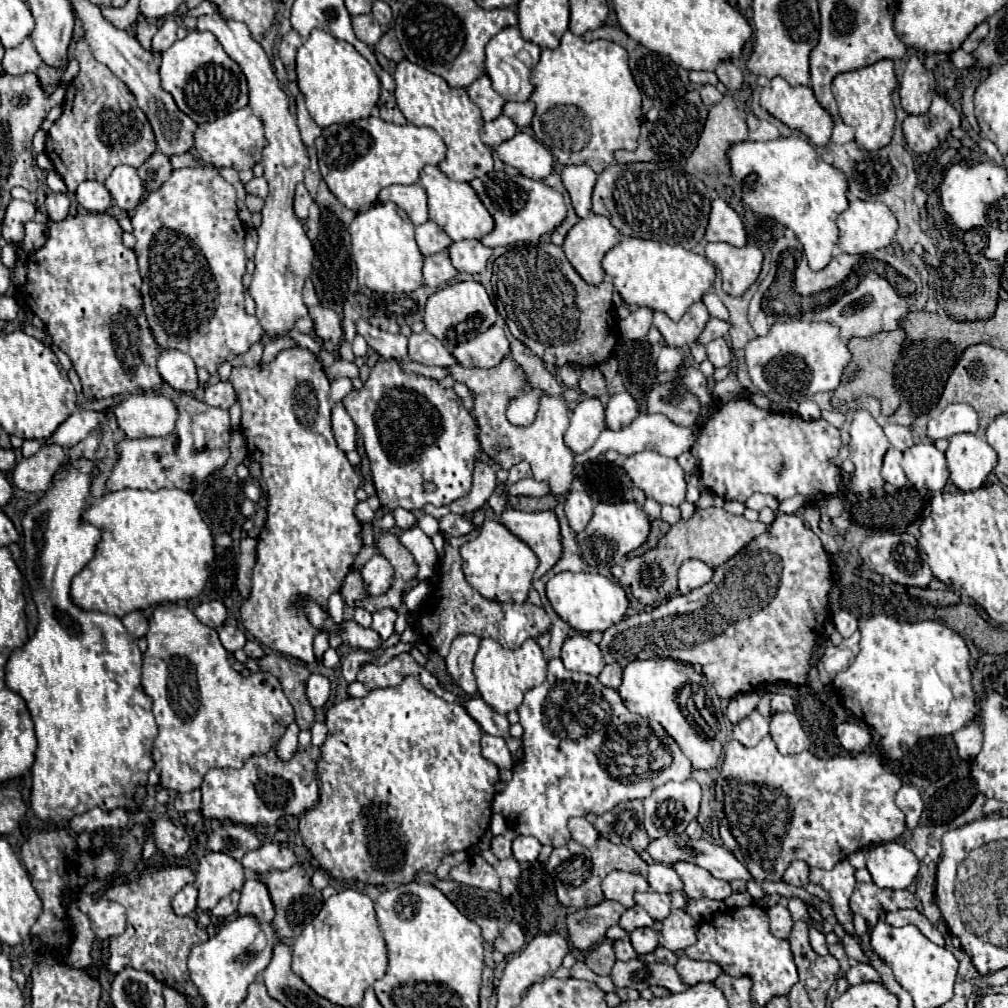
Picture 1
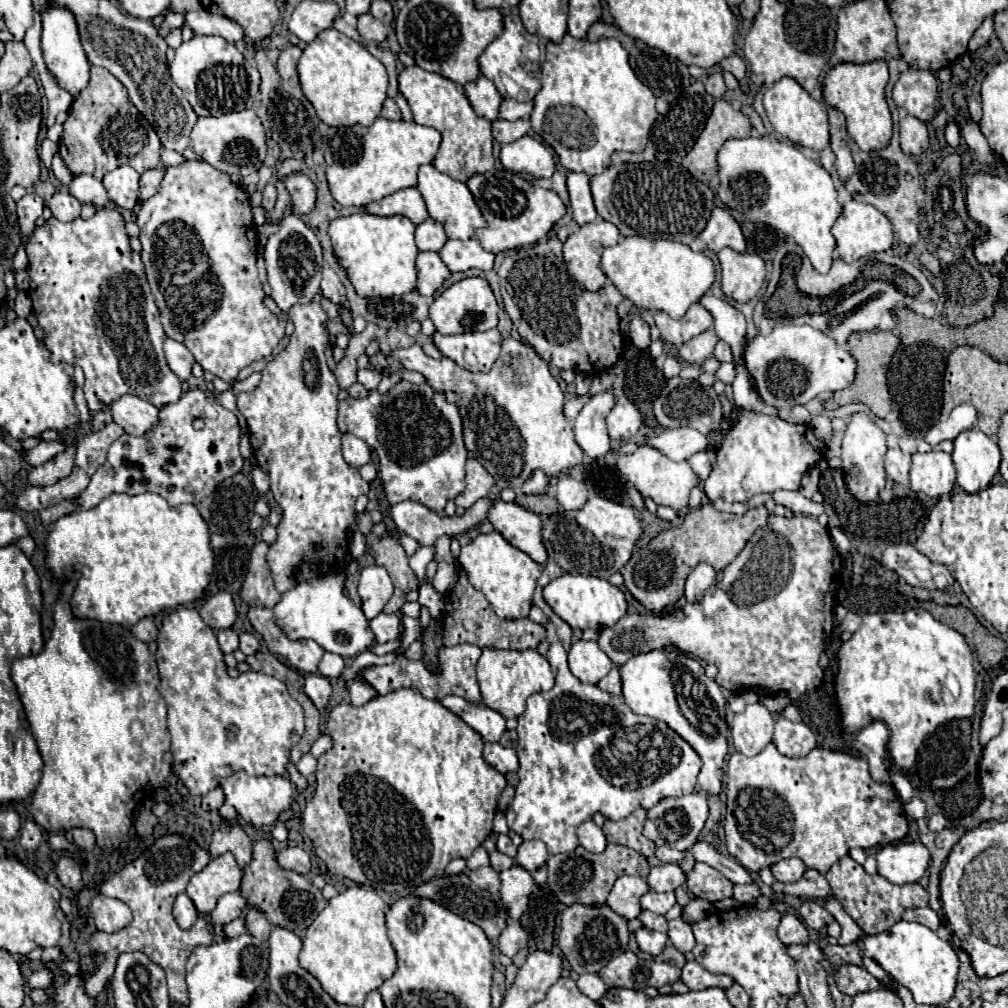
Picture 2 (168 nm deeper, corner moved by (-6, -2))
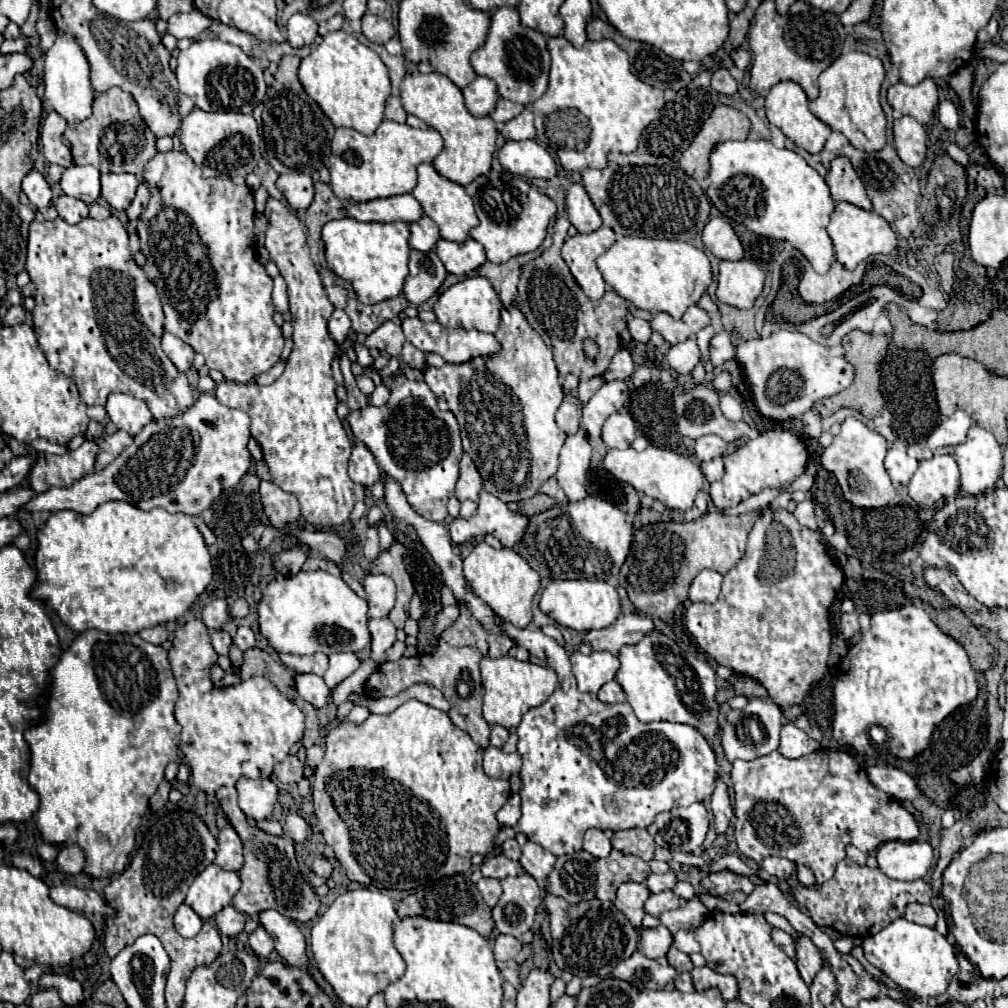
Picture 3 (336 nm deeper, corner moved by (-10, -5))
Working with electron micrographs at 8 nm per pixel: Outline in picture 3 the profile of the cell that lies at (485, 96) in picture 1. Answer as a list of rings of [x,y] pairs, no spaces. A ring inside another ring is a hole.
[[[476,77],[468,87],[462,89],[462,93],[466,99],[466,109],[474,117],[490,115],[498,101],[496,83],[490,77]]]

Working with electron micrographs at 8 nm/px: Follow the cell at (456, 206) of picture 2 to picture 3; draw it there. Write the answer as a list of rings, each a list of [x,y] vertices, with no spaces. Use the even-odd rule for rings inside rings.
[[[422,163],[418,167],[418,185],[414,187],[412,195],[418,199],[418,203],[422,205],[424,213],[434,219],[434,223],[440,227],[440,233],[444,239],[448,241],[460,241],[464,243],[470,237],[470,229],[476,227],[480,221],[476,217],[472,199],[468,197],[466,189],[454,181],[448,181],[446,177],[442,177],[432,163]]]

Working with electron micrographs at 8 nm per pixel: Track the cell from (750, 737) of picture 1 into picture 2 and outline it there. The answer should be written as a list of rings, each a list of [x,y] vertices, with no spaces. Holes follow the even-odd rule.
[[[760,702],[750,704],[748,712],[734,716],[730,732],[736,752],[744,756],[756,756],[758,752],[764,750],[766,744],[772,742],[774,716]]]

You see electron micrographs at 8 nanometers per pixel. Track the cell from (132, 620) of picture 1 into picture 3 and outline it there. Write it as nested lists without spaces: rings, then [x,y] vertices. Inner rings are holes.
[[[156,625],[156,627],[150,627],[150,629],[142,629],[138,635],[144,641],[152,643],[152,645],[162,645],[168,639],[168,633],[166,633],[166,629],[162,625]]]

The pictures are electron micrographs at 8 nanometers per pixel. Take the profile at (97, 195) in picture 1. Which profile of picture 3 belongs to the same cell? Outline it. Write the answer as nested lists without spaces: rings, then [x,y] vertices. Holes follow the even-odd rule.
[[[72,165],[62,175],[60,187],[66,195],[76,197],[86,205],[92,205],[100,199],[100,171],[92,165]]]

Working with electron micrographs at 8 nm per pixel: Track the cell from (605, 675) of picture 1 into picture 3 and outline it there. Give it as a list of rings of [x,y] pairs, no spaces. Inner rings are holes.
[[[612,679],[612,681],[608,681],[608,685],[604,685],[604,689],[598,691],[598,699],[604,703],[622,703],[622,701],[626,701],[626,695],[624,695],[622,687],[618,685],[618,681]]]

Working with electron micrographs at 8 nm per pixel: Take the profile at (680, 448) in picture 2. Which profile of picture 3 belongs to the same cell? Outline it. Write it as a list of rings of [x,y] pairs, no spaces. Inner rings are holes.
[[[704,435],[700,439],[694,441],[694,449],[692,449],[692,455],[698,459],[698,461],[710,461],[718,455],[724,455],[726,451],[726,443],[716,437],[716,435]]]

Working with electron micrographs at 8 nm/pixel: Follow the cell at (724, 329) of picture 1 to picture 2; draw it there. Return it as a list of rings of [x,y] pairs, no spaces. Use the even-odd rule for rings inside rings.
[[[710,330],[704,334],[698,334],[678,348],[678,358],[688,364],[704,364],[704,360],[712,356],[712,346],[716,342],[718,338]]]

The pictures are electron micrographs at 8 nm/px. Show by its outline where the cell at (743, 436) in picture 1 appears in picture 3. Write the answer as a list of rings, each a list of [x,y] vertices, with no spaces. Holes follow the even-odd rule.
[[[766,429],[756,439],[750,439],[748,443],[738,447],[732,455],[726,455],[726,473],[720,481],[714,481],[710,485],[710,497],[720,511],[724,507],[734,507],[742,499],[758,493],[760,489],[778,489],[792,483],[796,477],[804,473],[806,463],[808,449],[798,435],[780,429]]]

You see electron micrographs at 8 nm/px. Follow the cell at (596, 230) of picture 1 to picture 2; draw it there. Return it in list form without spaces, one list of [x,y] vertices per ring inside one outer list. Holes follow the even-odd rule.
[[[596,220],[580,226],[568,240],[564,242],[564,262],[568,272],[586,286],[586,290],[596,292],[604,286],[606,276],[600,270],[602,250],[610,244],[608,240],[618,240],[620,232],[612,222]]]

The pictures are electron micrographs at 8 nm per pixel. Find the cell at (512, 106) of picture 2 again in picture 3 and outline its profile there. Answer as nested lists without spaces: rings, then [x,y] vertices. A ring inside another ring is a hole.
[[[498,99],[498,103],[496,103],[496,109],[490,113],[490,117],[496,121],[496,123],[506,123],[506,121],[510,121],[512,117],[518,117],[520,113],[522,113],[522,105],[520,103],[512,103],[512,101],[508,101],[508,99]]]

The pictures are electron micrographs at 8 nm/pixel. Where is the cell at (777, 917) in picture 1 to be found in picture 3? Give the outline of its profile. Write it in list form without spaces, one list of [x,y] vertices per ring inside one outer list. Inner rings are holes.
[[[800,935],[796,939],[796,965],[798,971],[802,975],[802,979],[810,985],[814,975],[822,969],[822,959],[820,959],[820,951],[816,949],[816,945],[810,941],[808,935]]]

